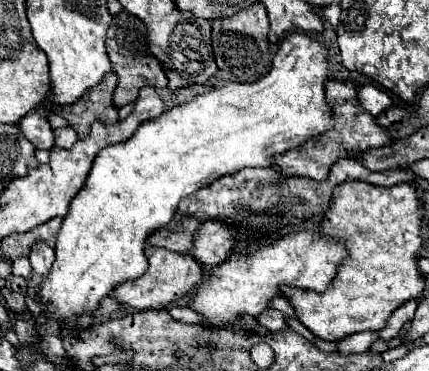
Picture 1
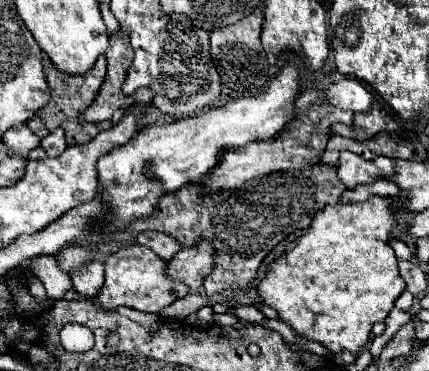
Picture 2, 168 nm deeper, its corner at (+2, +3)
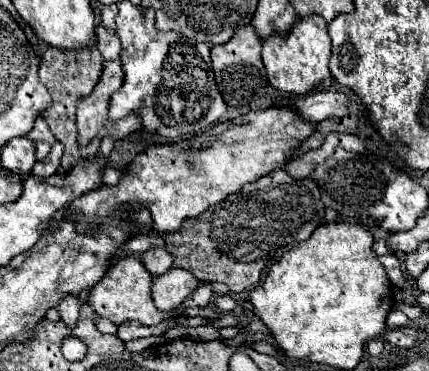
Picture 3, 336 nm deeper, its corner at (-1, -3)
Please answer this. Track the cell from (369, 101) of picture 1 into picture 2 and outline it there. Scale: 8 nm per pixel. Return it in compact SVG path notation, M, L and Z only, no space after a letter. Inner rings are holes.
M344 78L326 90L326 102L334 104L336 108L342 108L342 110L366 112L372 104L372 94L368 92L368 88L362 82Z

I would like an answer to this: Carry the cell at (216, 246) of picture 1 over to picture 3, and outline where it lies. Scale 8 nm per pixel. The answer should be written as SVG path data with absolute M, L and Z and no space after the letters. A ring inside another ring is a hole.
M171 268L163 276L157 276L153 280L153 300L159 310L171 310L177 308L195 288L199 286L199 280L183 268Z

